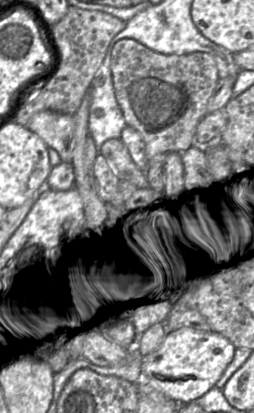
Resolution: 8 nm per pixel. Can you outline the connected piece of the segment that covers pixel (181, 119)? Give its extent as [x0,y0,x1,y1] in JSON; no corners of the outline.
[111,38,219,162]

